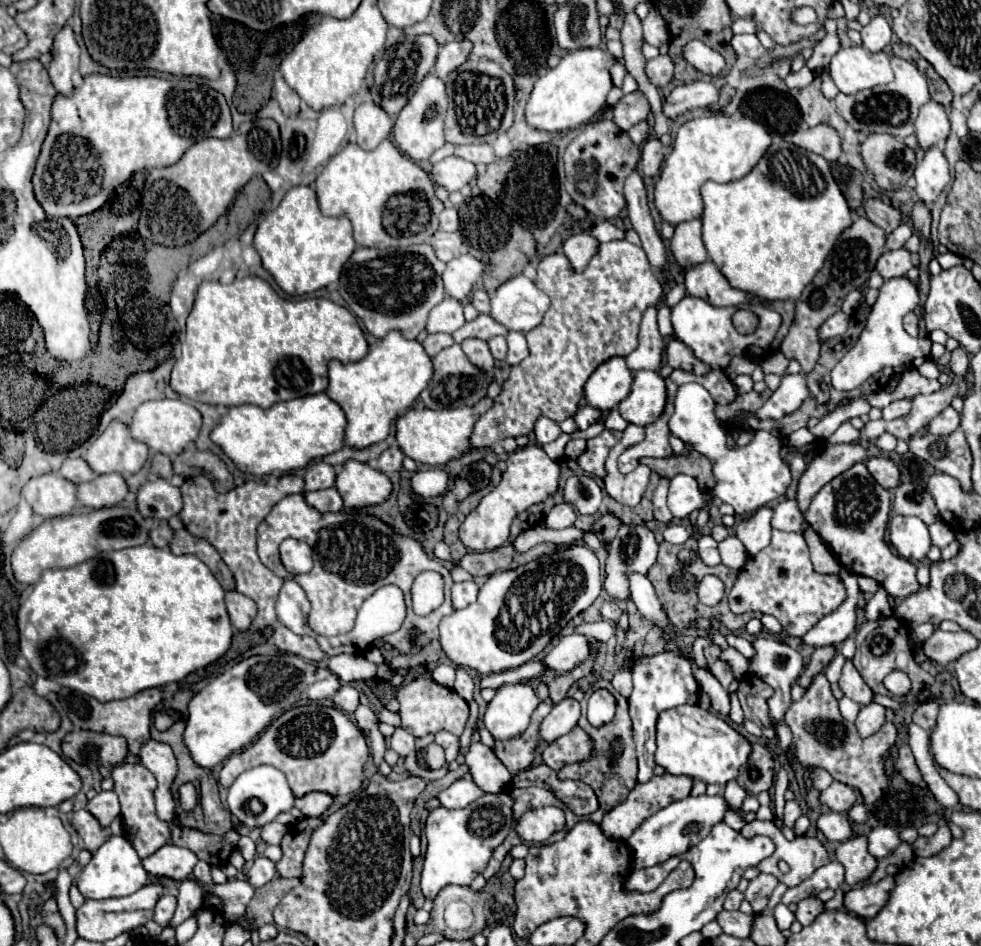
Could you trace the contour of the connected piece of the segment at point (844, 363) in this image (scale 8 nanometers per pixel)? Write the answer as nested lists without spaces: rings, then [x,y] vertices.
[[[906,276],[890,278],[882,284],[880,296],[876,304],[872,306],[872,312],[868,316],[868,324],[862,330],[856,346],[836,364],[832,370],[832,386],[840,392],[854,390],[862,386],[870,376],[880,372],[884,366],[892,366],[896,372],[918,368],[922,362],[930,358],[930,338],[912,338],[902,328],[902,318],[912,312],[920,302],[918,288],[914,282],[910,282]]]

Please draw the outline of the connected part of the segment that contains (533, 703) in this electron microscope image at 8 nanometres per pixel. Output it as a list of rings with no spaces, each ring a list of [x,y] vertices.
[[[502,684],[486,708],[484,726],[496,740],[520,736],[538,704],[540,698],[530,684]]]

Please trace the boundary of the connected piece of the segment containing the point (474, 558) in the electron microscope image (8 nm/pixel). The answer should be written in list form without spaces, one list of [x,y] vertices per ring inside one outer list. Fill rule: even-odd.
[[[510,544],[488,550],[488,552],[470,552],[460,560],[460,566],[468,570],[472,576],[490,576],[504,568],[510,568],[514,556],[514,548]]]

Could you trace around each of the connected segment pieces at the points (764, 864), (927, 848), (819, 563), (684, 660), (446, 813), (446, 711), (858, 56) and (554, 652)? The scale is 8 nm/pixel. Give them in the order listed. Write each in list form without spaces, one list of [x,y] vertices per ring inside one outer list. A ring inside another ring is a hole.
[[[754,820],[754,822],[750,822],[750,824],[746,824],[746,826],[742,828],[742,834],[744,834],[744,836],[762,834],[762,836],[768,836],[768,838],[774,842],[774,846],[776,846],[774,854],[772,854],[770,858],[762,860],[762,862],[758,864],[758,868],[760,868],[760,872],[766,872],[766,874],[776,876],[776,878],[778,878],[780,882],[784,882],[786,886],[798,886],[798,884],[804,882],[808,876],[812,876],[814,870],[818,870],[820,866],[824,866],[824,864],[830,862],[830,860],[828,860],[828,854],[826,854],[826,848],[824,848],[818,840],[812,840],[810,836],[802,836],[802,838],[796,838],[794,842],[788,842],[788,840],[784,838],[784,834],[776,828],[774,822]],[[778,860],[784,860],[784,862],[790,864],[790,872],[788,872],[788,874],[782,874],[782,872],[778,870]]]
[[[942,826],[942,828],[938,828],[938,832],[934,836],[928,836],[928,838],[918,836],[918,840],[912,844],[914,856],[924,856],[924,858],[934,856],[940,850],[944,850],[950,842],[952,842],[952,834],[950,834],[948,826]]]
[[[810,526],[804,530],[804,538],[806,538],[808,548],[810,548],[810,560],[814,564],[814,570],[818,574],[834,574],[834,576],[840,576],[840,564],[828,552],[828,548],[820,540],[820,536],[816,536],[816,532],[812,532]]]
[[[682,648],[666,650],[654,656],[642,656],[632,664],[633,690],[628,698],[630,704],[630,718],[632,721],[633,738],[636,742],[638,761],[637,780],[645,783],[654,776],[654,752],[656,752],[656,720],[658,714],[676,708],[680,704],[696,704],[698,702],[698,684],[692,676],[692,664]]]
[[[510,792],[484,794],[462,810],[436,808],[426,820],[428,850],[422,870],[422,892],[426,898],[436,898],[436,894],[448,886],[470,886],[470,882],[484,872],[492,852],[504,842],[512,828],[512,796]]]
[[[416,678],[410,684],[402,686],[396,698],[400,702],[402,728],[412,732],[416,738],[426,736],[426,734],[436,734],[440,730],[448,730],[458,736],[462,734],[466,718],[468,718],[468,704],[454,690],[440,686],[430,678]]]
[[[864,46],[842,48],[832,58],[830,76],[844,94],[854,94],[894,80],[890,58],[884,52],[872,54]]]
[[[570,634],[560,640],[542,660],[558,674],[566,674],[590,658],[590,640],[582,634]]]

